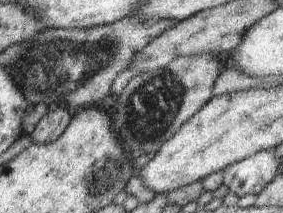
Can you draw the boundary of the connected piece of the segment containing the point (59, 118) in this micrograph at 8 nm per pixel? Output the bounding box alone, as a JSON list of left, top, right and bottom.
[31,107,72,144]

